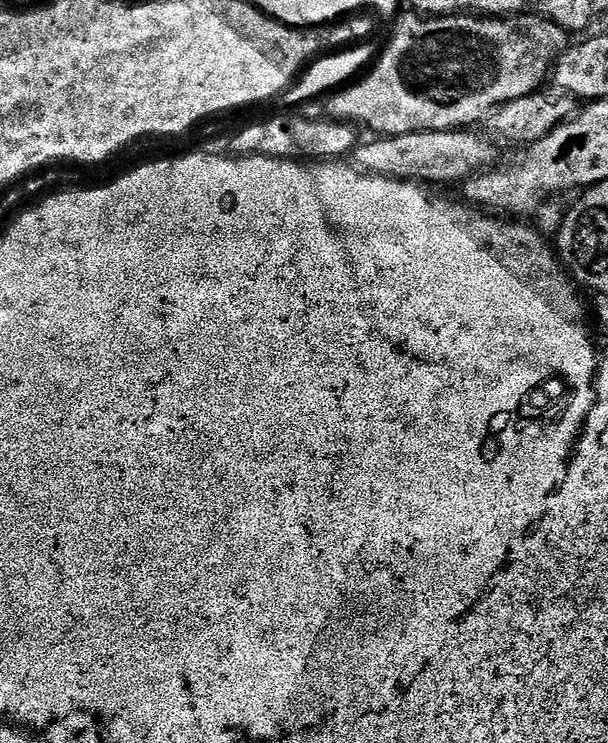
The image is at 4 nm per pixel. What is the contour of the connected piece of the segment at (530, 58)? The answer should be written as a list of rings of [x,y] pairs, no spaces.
[[[405,11],[395,21],[392,37],[372,73],[349,88],[333,91],[324,104],[323,115],[333,120],[365,124],[381,137],[411,132],[450,132],[475,125],[472,123],[479,116],[480,119],[487,117],[492,109],[507,100],[517,100],[537,91],[554,61],[569,47],[570,36],[563,28],[539,14],[528,15],[485,18],[480,14],[432,14],[425,18],[415,11]]]

